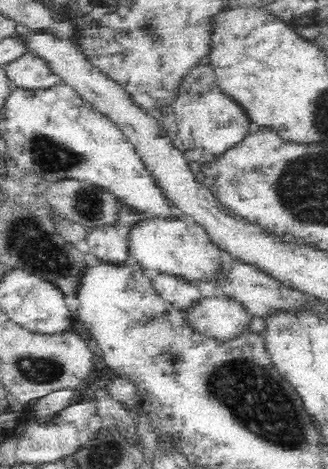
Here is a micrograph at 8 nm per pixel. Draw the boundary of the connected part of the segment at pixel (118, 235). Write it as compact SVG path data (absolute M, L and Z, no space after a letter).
M117 225L90 229L82 250L85 256L97 263L122 265L132 261L126 233Z

